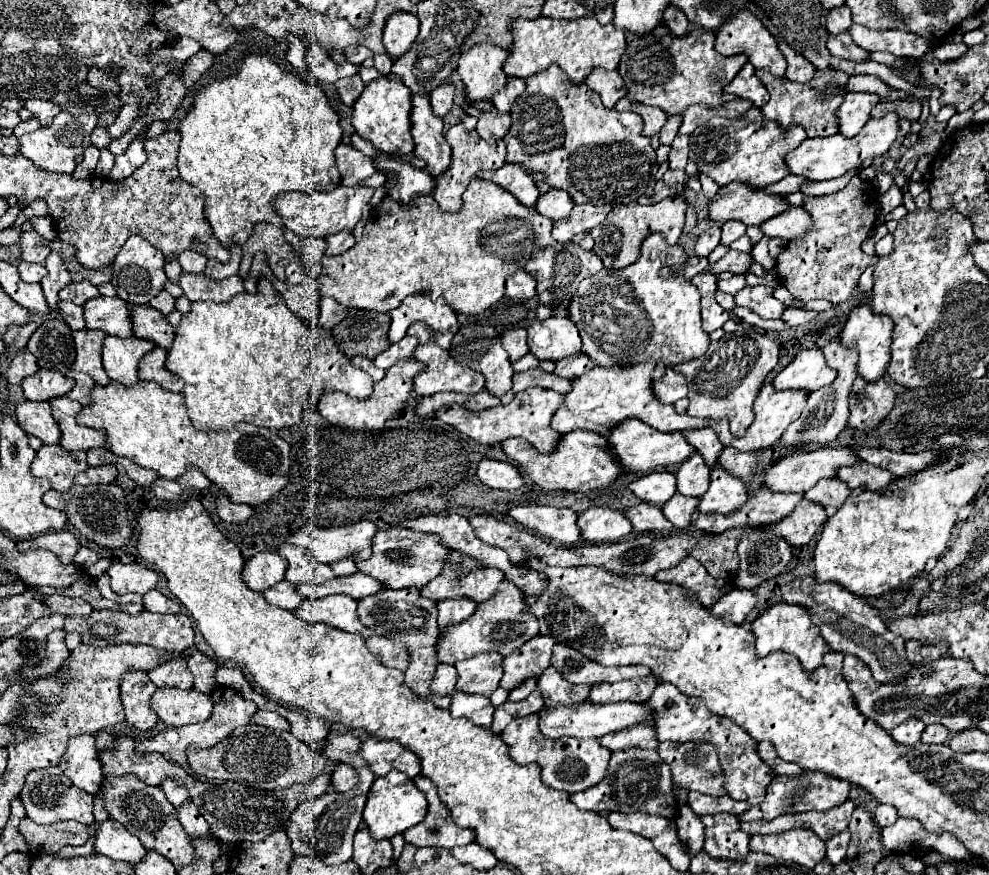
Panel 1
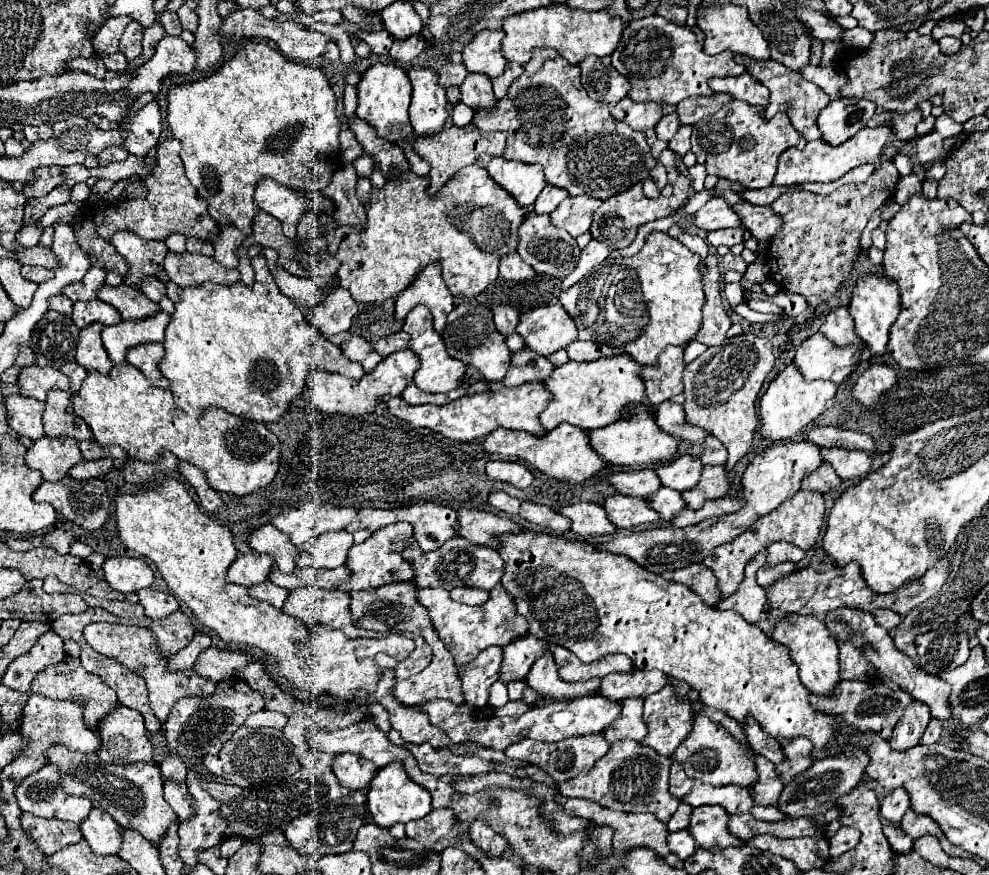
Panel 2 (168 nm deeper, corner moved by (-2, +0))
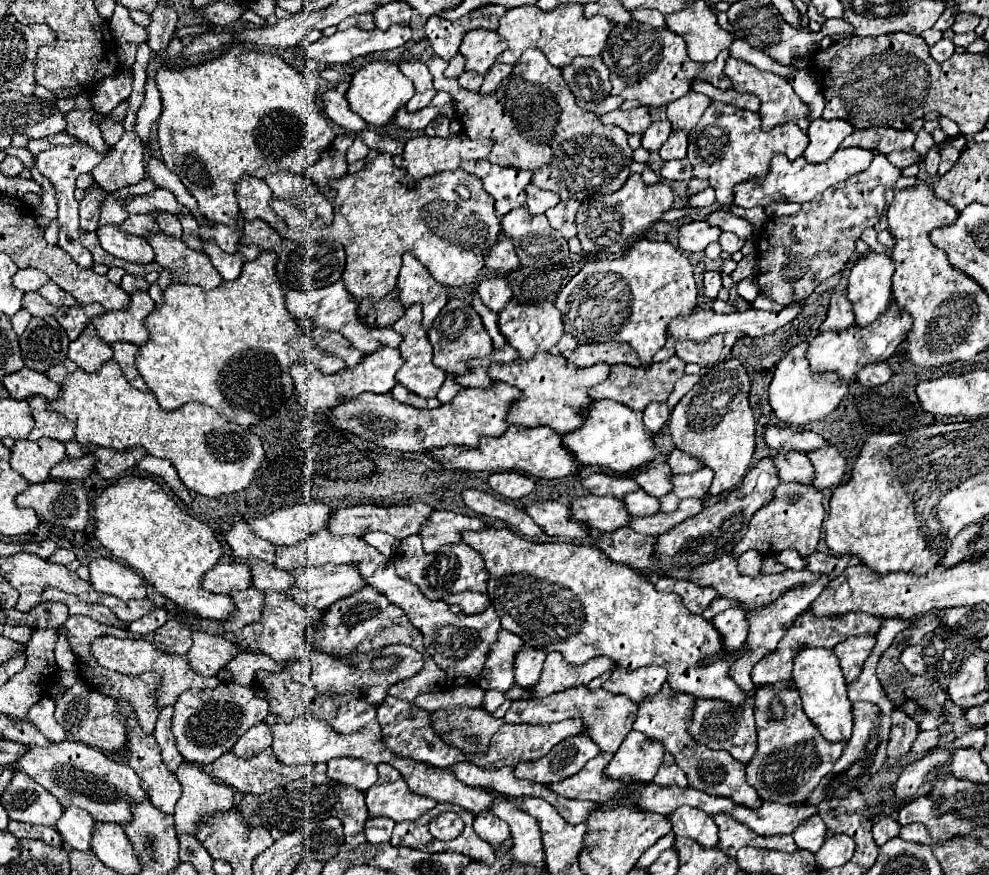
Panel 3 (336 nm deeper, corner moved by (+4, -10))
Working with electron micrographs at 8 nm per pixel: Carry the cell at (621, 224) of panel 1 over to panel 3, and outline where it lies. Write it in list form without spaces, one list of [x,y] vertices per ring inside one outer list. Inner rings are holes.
[[[633,173],[613,195],[593,195],[591,199],[583,201],[581,211],[577,211],[577,231],[583,251],[597,259],[613,259],[621,255],[629,239],[647,229],[651,223],[659,221],[661,215],[673,207],[673,201],[675,193],[667,183],[645,185],[639,173]]]

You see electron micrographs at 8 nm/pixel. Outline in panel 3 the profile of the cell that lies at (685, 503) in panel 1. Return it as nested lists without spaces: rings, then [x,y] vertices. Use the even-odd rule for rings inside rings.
[[[643,489],[633,491],[633,495],[625,495],[625,507],[629,507],[633,517],[649,517],[659,513],[659,499],[647,495]]]

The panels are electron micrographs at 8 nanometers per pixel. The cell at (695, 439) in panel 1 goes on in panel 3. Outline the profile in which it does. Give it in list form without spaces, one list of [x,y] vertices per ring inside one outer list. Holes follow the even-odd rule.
[[[651,403],[643,411],[643,423],[649,433],[661,433],[669,423],[669,409],[665,403]]]

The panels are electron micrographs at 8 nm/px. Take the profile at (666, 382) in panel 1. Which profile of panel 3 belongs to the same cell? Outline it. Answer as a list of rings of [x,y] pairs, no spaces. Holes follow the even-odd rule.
[[[671,357],[669,361],[661,361],[655,363],[655,367],[631,367],[631,365],[615,365],[609,379],[597,387],[593,387],[593,391],[589,391],[589,395],[593,399],[611,399],[617,401],[621,405],[627,405],[633,411],[643,411],[649,403],[657,401],[657,403],[665,403],[667,397],[673,391],[673,385],[679,377],[683,377],[683,367],[685,363],[677,357]]]

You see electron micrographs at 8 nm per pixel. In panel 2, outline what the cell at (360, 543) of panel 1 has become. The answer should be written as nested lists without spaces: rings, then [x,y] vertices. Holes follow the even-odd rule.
[[[305,501],[301,507],[293,507],[285,513],[279,513],[271,523],[289,535],[289,541],[299,549],[305,541],[321,535],[321,531],[341,531],[353,519],[357,511],[351,507],[339,507],[333,503]]]

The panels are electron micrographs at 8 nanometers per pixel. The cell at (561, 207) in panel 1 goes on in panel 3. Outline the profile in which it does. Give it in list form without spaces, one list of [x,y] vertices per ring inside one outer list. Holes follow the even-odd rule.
[[[529,185],[525,191],[527,191],[527,211],[531,215],[543,215],[549,207],[559,203],[559,195],[553,191],[543,191],[535,185]]]

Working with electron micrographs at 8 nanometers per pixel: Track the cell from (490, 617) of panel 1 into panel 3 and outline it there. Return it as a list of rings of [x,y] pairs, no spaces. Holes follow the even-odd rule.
[[[319,531],[317,535],[311,535],[297,547],[277,547],[277,559],[275,559],[277,569],[291,571],[297,567],[321,567],[327,563],[361,565],[361,575],[365,575],[367,585],[385,593],[389,603],[401,607],[405,615],[409,615],[409,621],[425,635],[425,647],[429,655],[435,659],[435,663],[447,673],[449,687],[463,687],[469,681],[477,679],[477,675],[483,669],[489,649],[497,641],[497,635],[501,631],[499,615],[495,613],[493,605],[489,605],[479,615],[463,615],[463,613],[455,615],[445,601],[431,601],[419,591],[417,585],[401,579],[395,573],[393,559],[369,547],[361,537],[343,537],[343,535],[333,535],[331,531]]]

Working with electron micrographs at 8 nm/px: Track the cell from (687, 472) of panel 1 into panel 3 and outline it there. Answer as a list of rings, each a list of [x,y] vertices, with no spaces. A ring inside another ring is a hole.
[[[667,463],[655,465],[655,467],[647,469],[645,473],[635,475],[635,481],[641,485],[641,489],[647,491],[653,497],[663,497],[669,491],[673,491],[671,479],[673,479],[673,473],[671,473],[671,469],[669,469]]]

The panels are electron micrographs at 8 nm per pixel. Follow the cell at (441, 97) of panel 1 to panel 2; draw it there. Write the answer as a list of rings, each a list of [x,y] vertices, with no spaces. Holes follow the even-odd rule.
[[[463,61],[461,63],[445,63],[443,67],[441,67],[441,71],[439,71],[439,83],[443,85],[443,87],[449,87],[449,85],[461,85],[463,83],[463,79],[465,79],[465,75],[467,75],[467,69],[465,69],[465,65],[463,65]]]

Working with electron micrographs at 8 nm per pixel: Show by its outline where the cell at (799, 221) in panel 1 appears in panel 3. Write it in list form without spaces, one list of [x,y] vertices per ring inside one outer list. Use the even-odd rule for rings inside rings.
[[[717,209],[717,211],[711,211],[705,221],[709,225],[717,225],[721,231],[731,231],[735,233],[739,239],[749,239],[753,235],[753,225],[747,223],[747,219],[741,219],[737,215],[733,215],[731,211],[727,209]]]

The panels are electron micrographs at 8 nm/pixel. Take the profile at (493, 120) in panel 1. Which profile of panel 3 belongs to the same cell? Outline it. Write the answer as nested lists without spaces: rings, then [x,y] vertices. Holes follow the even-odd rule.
[[[465,71],[457,81],[459,81],[459,85],[461,85],[463,89],[467,89],[467,91],[479,91],[479,87],[481,87],[481,83],[483,83],[483,77],[477,75],[475,71]]]

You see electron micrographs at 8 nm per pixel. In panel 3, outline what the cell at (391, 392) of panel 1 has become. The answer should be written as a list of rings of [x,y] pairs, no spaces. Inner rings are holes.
[[[381,347],[381,351],[375,351],[373,355],[365,355],[363,363],[359,363],[355,369],[343,369],[339,371],[339,375],[323,375],[311,363],[303,363],[291,369],[291,377],[295,383],[297,400],[306,411],[329,411],[335,409],[339,403],[345,403],[365,391],[391,393],[391,389],[397,383],[395,373],[401,369],[401,365],[403,365],[403,357],[399,355],[397,349]]]

